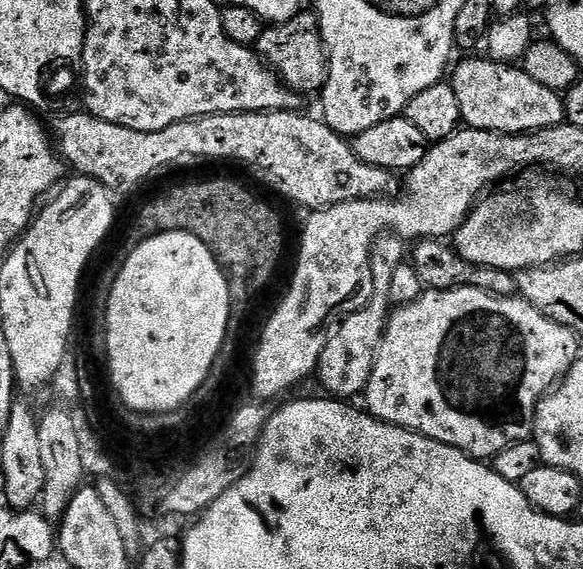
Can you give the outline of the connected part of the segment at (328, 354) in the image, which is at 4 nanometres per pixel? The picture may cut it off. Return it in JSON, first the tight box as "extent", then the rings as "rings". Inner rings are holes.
{"extent":[316,233,408,400],"rings":[[[385,233],[377,238],[370,249],[370,267],[374,277],[374,295],[370,303],[355,314],[349,314],[343,322],[327,337],[326,347],[318,361],[316,378],[322,381],[327,395],[338,400],[353,399],[353,394],[361,395],[365,391],[368,380],[372,376],[374,361],[386,331],[386,323],[392,313],[392,303],[389,297],[389,286],[396,268],[400,268],[408,258],[408,246],[397,234]],[[335,333],[335,334],[334,334]]]}

